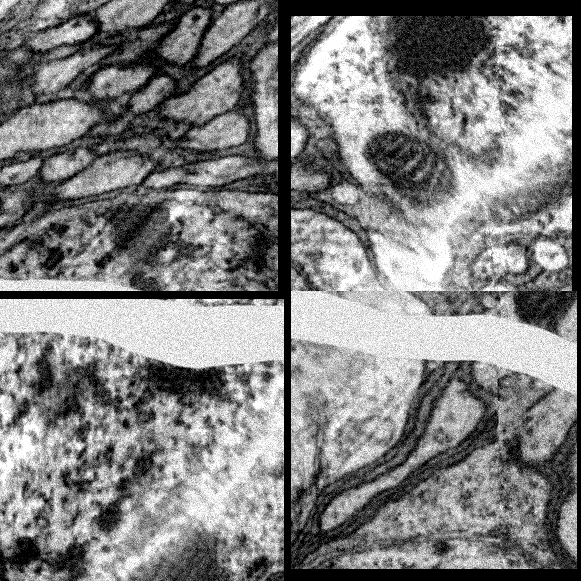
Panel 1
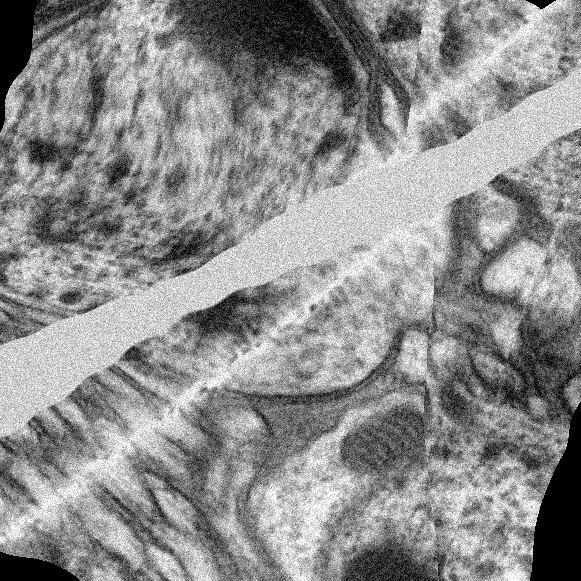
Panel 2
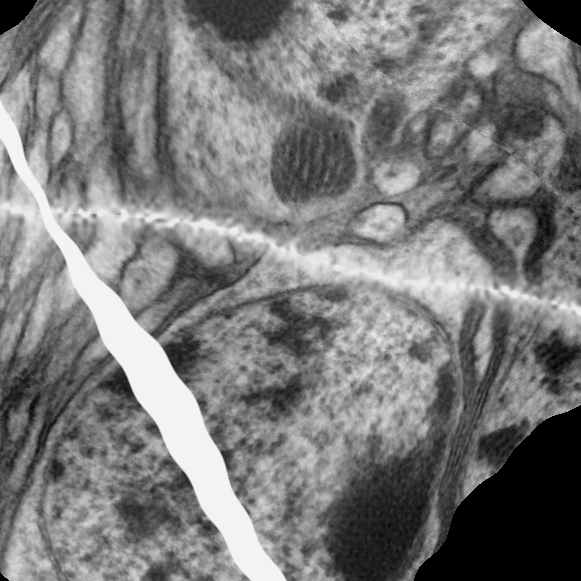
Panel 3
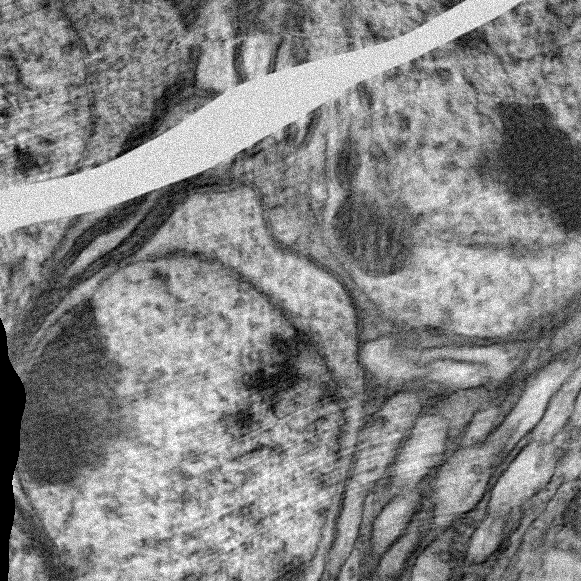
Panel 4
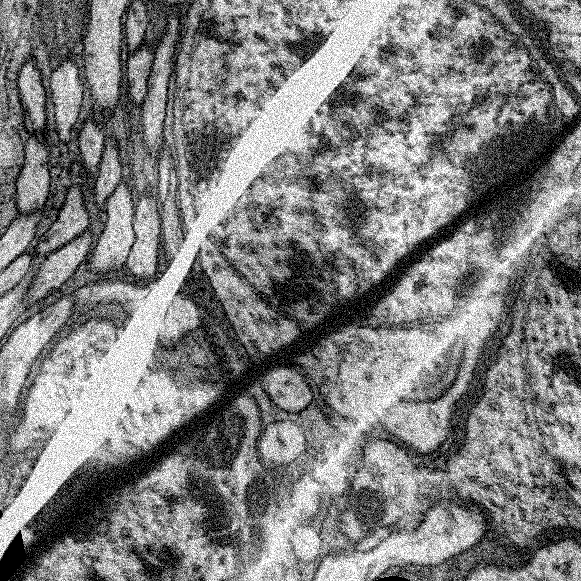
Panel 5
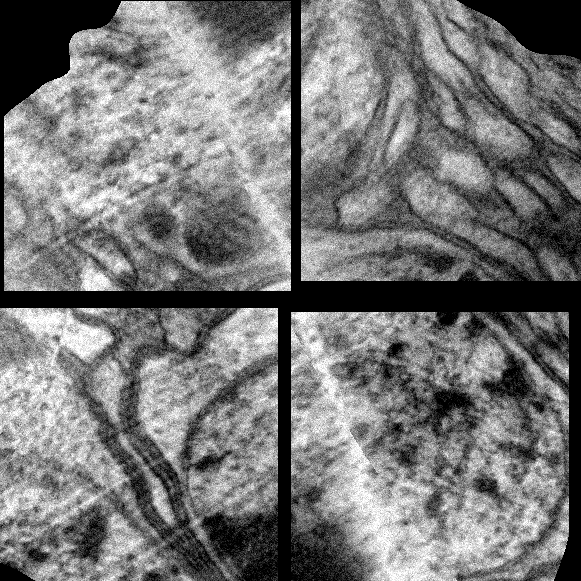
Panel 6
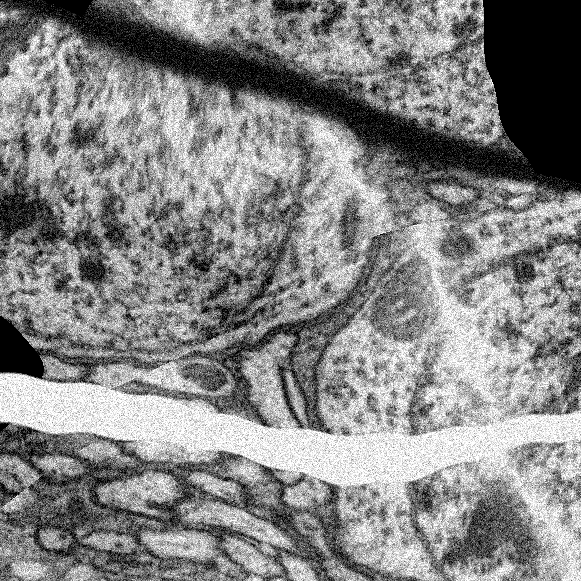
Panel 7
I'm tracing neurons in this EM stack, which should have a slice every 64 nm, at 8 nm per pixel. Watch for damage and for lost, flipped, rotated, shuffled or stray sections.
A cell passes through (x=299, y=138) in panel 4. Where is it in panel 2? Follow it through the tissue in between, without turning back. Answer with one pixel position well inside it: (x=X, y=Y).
(x=505, y=376)

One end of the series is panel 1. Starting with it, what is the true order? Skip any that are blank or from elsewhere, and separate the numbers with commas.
1, 5, 3, 2, 6, 4, 7

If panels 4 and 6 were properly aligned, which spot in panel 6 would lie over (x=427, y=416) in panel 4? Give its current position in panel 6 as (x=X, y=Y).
(x=436, y=170)

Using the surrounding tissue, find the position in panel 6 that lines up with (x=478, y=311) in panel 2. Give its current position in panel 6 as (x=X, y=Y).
(x=112, y=313)

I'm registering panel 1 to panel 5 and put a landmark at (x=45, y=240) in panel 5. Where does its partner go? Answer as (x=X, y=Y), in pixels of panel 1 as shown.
(x=189, y=21)

